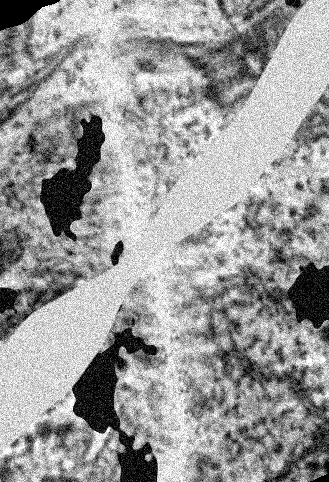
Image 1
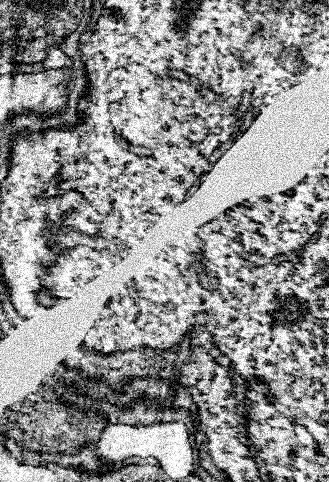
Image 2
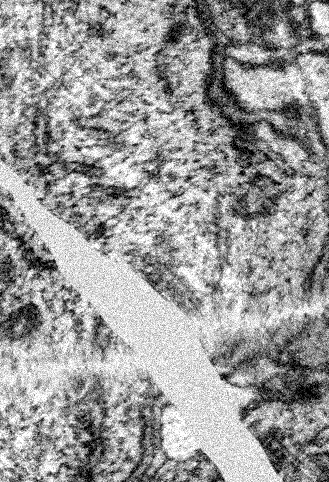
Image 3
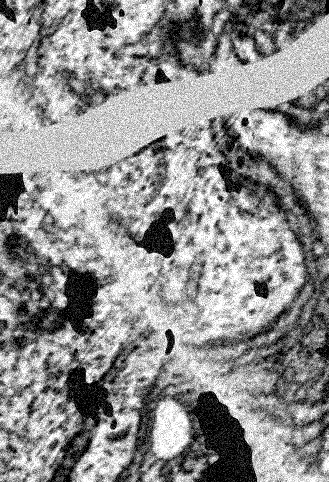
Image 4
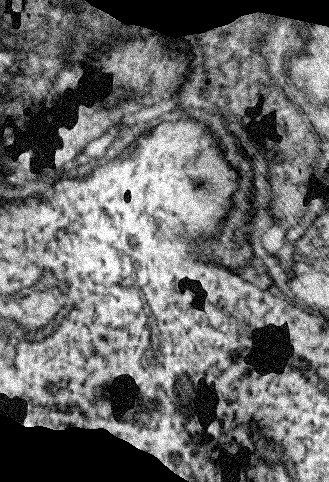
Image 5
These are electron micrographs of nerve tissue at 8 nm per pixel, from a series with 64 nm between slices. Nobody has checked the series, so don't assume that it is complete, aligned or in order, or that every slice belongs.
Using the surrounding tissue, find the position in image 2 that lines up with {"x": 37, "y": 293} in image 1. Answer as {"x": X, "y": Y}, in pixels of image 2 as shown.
{"x": 218, "y": 377}

